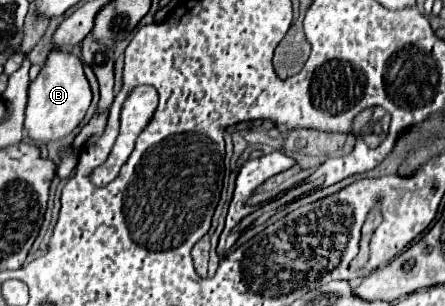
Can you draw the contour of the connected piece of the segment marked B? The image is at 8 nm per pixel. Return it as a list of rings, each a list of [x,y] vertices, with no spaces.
[[[60,49],[50,51],[46,65],[28,87],[28,105],[24,115],[24,129],[28,139],[48,143],[66,137],[84,119],[90,101],[92,101],[92,91],[82,71],[82,61],[74,53],[64,53]]]

